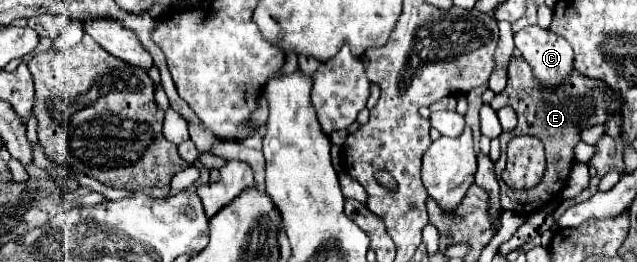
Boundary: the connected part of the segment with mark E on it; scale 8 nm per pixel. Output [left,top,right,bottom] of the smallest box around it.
[491,58,621,214]

